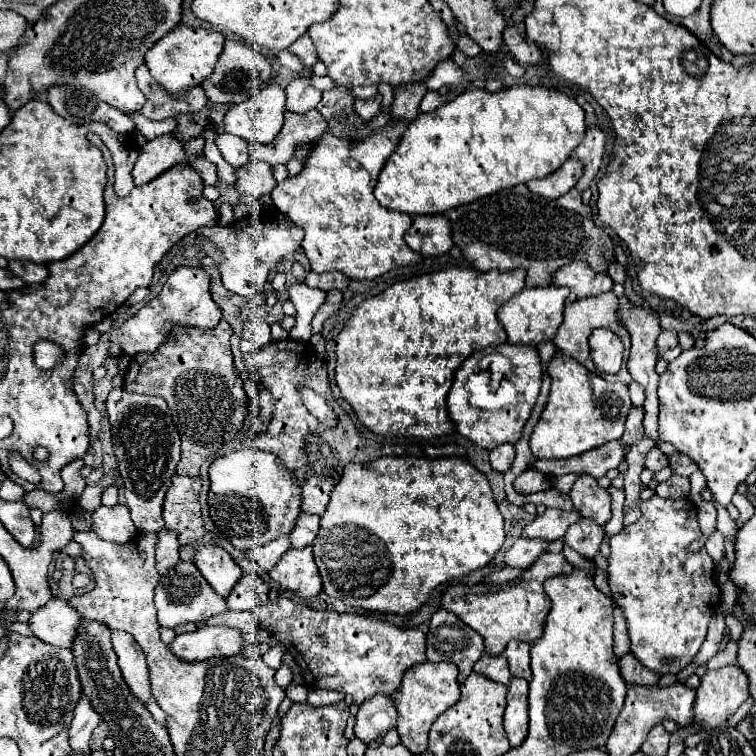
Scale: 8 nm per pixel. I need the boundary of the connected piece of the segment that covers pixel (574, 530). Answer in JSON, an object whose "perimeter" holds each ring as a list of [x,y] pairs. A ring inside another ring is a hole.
{"perimeter":[[[586,517],[572,523],[564,535],[564,543],[584,557],[594,557],[602,541],[604,541],[604,529]]]}

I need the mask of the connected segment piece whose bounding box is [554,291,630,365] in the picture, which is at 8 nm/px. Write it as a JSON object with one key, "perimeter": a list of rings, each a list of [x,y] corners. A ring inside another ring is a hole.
{"perimeter":[[[614,291],[608,293],[600,293],[596,297],[584,297],[580,301],[574,301],[570,305],[566,305],[564,309],[564,321],[554,337],[554,345],[568,357],[580,361],[582,365],[586,365],[590,361],[590,353],[588,353],[588,333],[592,333],[592,329],[596,327],[608,327],[610,331],[614,331],[622,343],[624,343],[624,351],[630,351],[630,341],[628,341],[628,333],[624,331],[624,327],[618,323],[616,319],[616,309],[618,309],[618,297],[614,295]]]}

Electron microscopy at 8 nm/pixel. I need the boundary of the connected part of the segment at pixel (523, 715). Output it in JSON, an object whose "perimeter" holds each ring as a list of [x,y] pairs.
{"perimeter":[[[512,679],[508,687],[504,729],[508,733],[512,747],[518,747],[528,735],[528,681],[526,679]]]}

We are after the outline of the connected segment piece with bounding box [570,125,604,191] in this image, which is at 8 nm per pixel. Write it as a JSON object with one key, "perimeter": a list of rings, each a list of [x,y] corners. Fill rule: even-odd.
{"perimeter":[[[588,125],[584,141],[570,153],[572,159],[580,159],[586,167],[582,179],[576,183],[578,191],[588,189],[592,179],[598,175],[598,167],[602,163],[602,153],[604,153],[604,133],[598,129],[598,125]]]}

